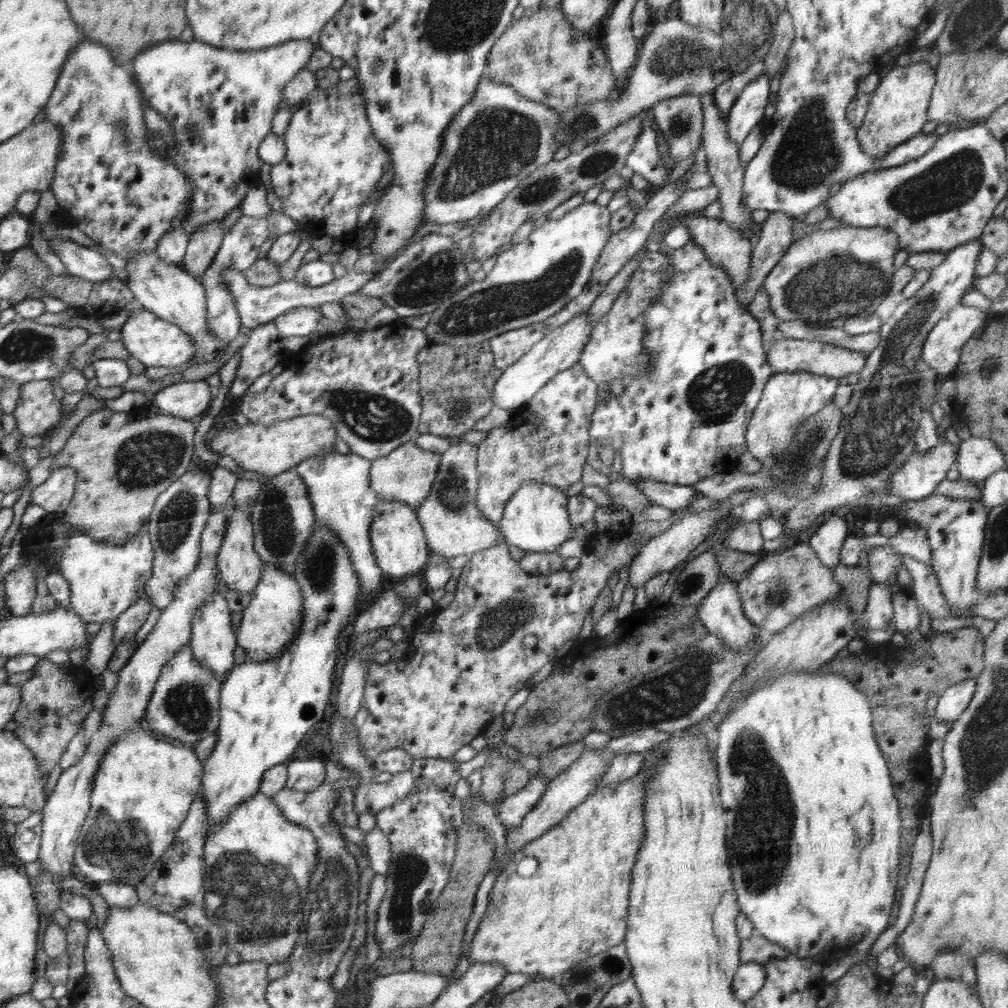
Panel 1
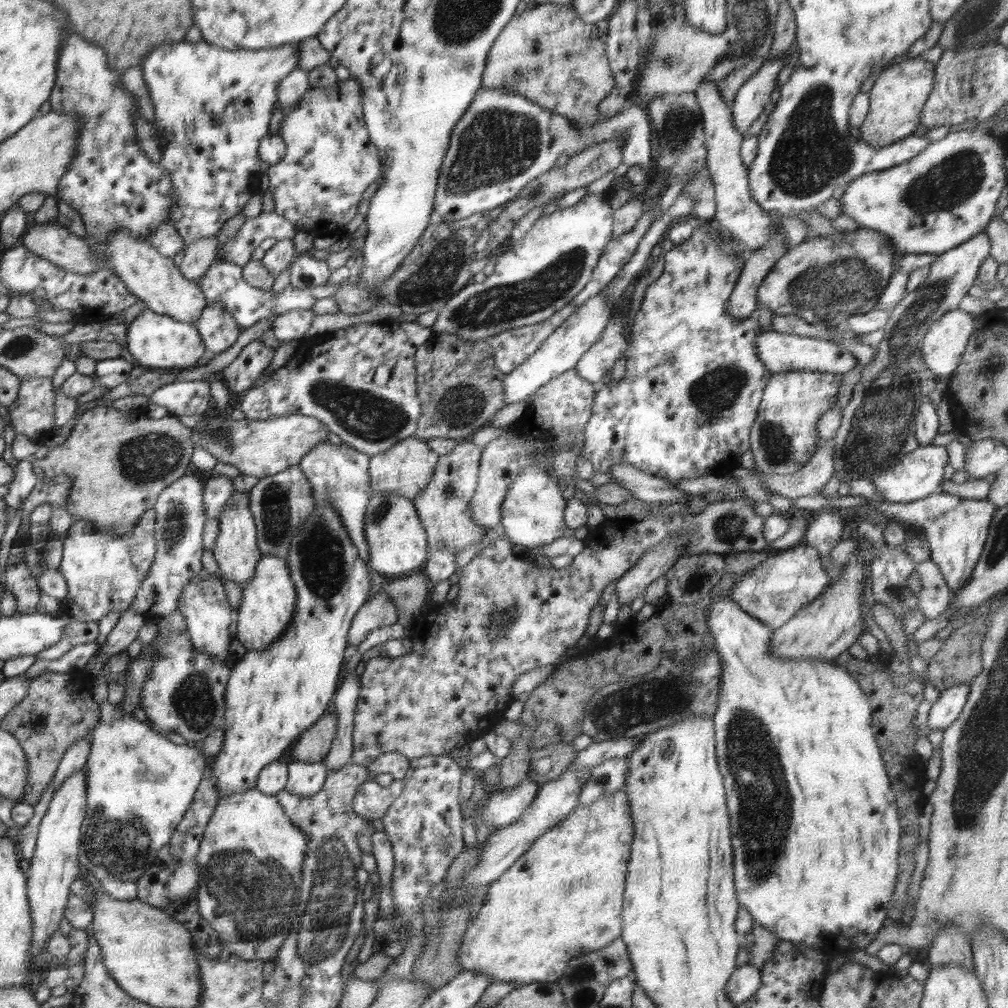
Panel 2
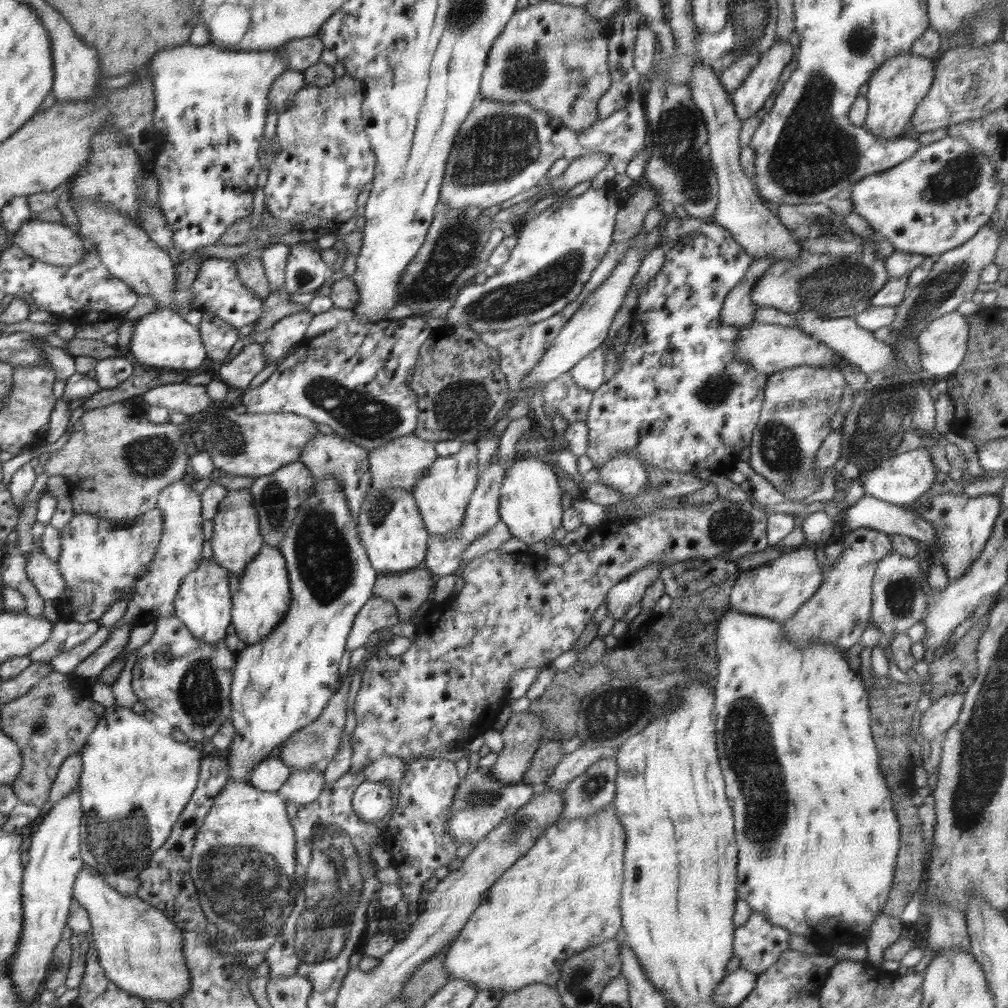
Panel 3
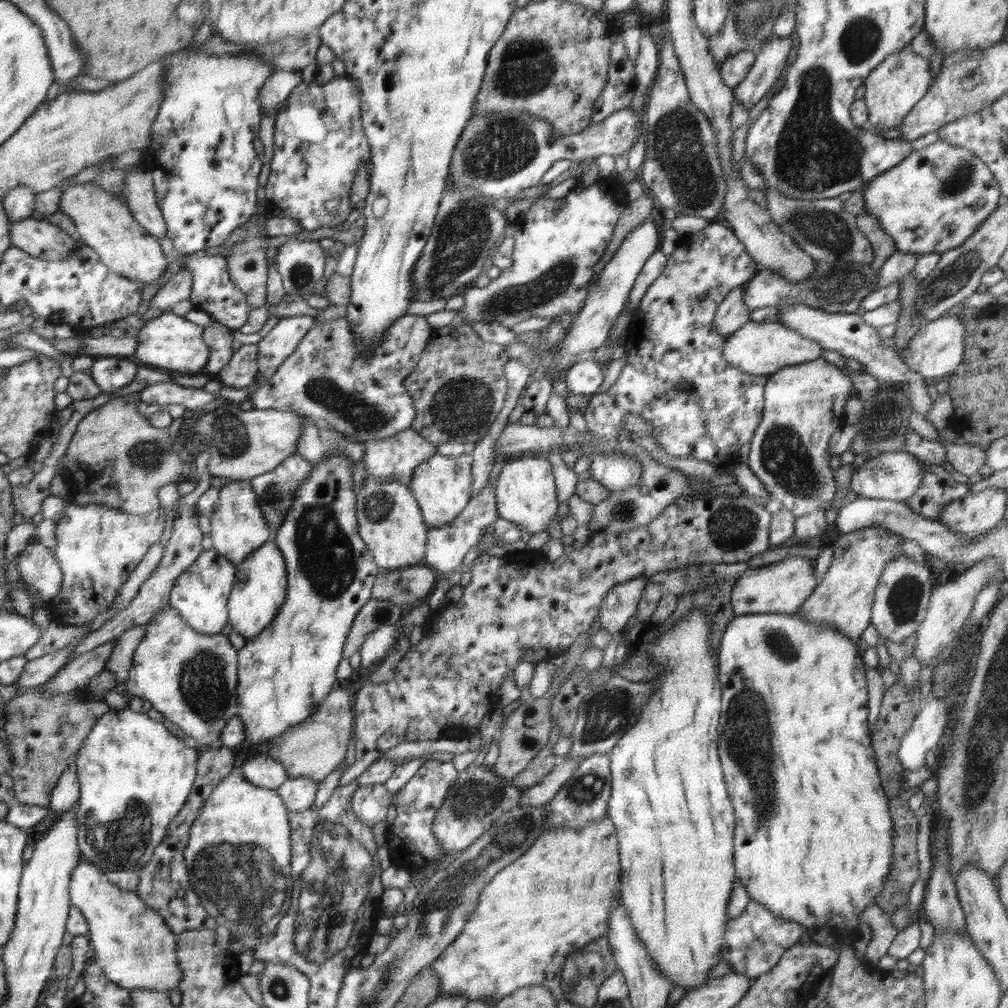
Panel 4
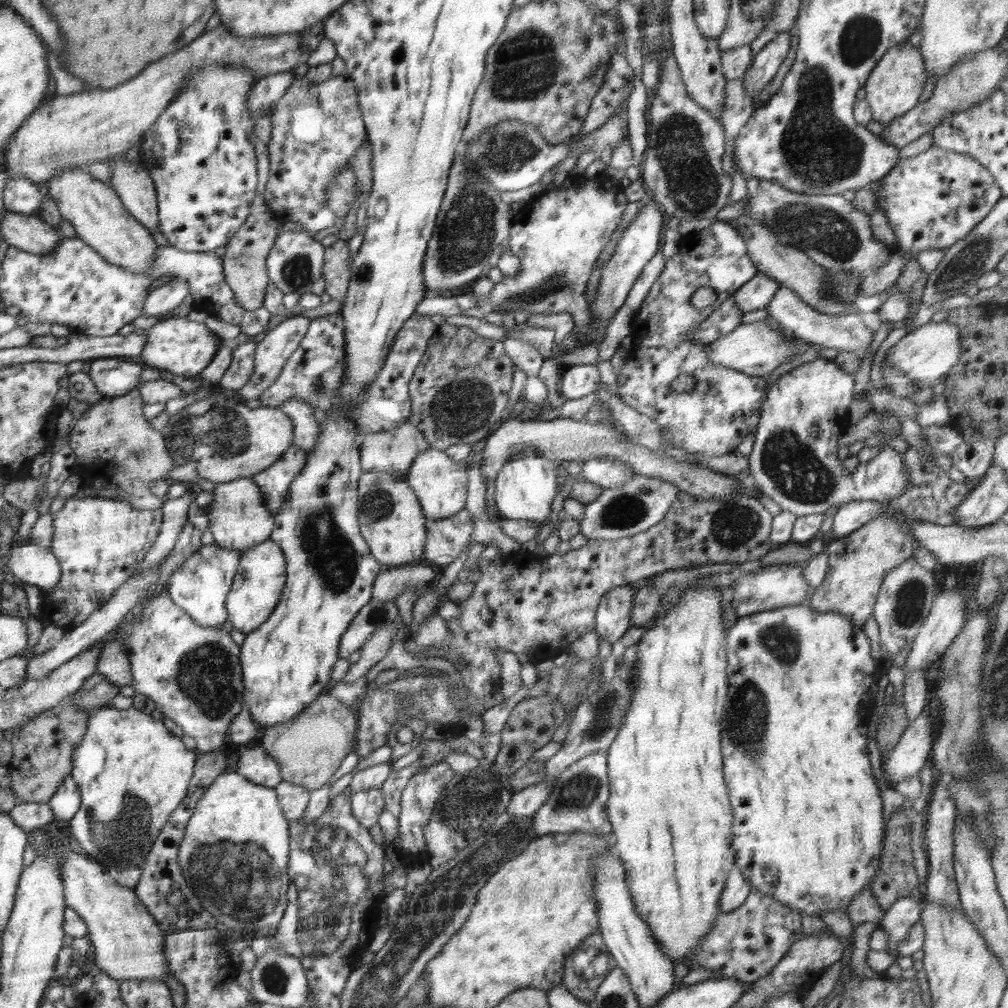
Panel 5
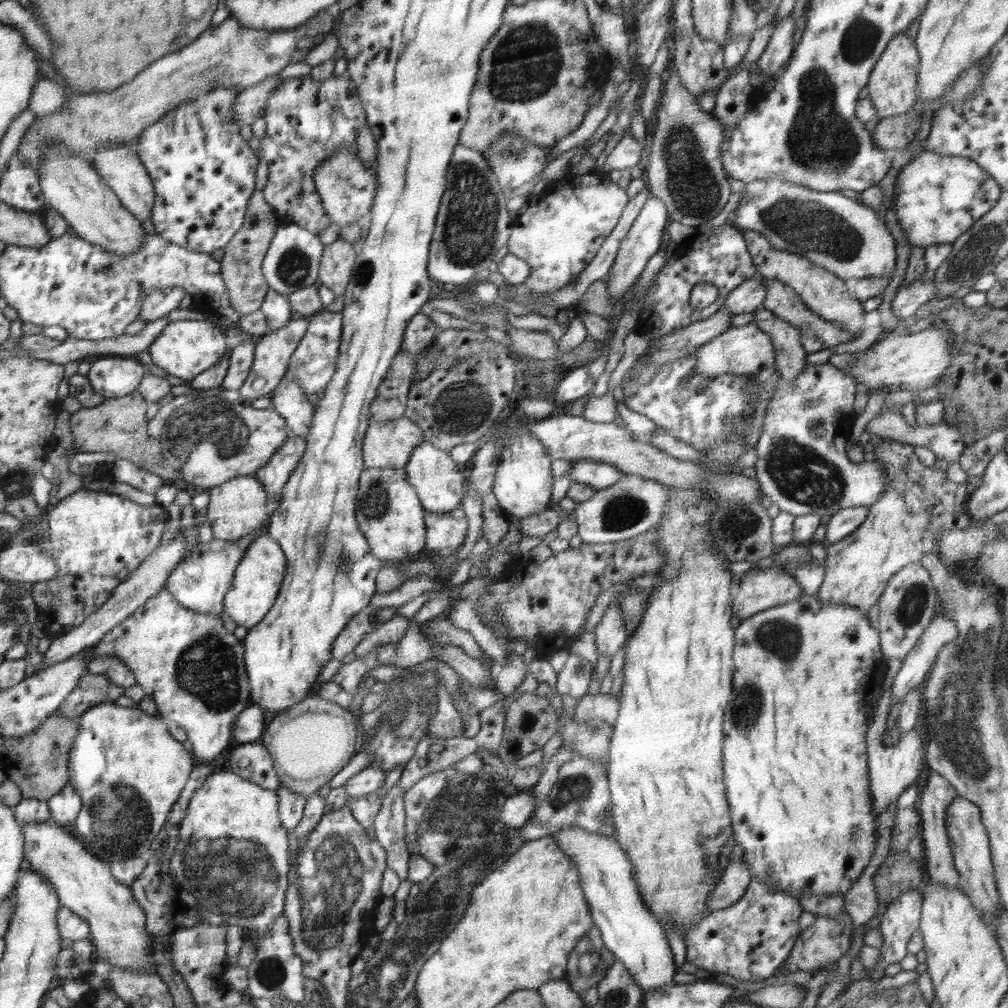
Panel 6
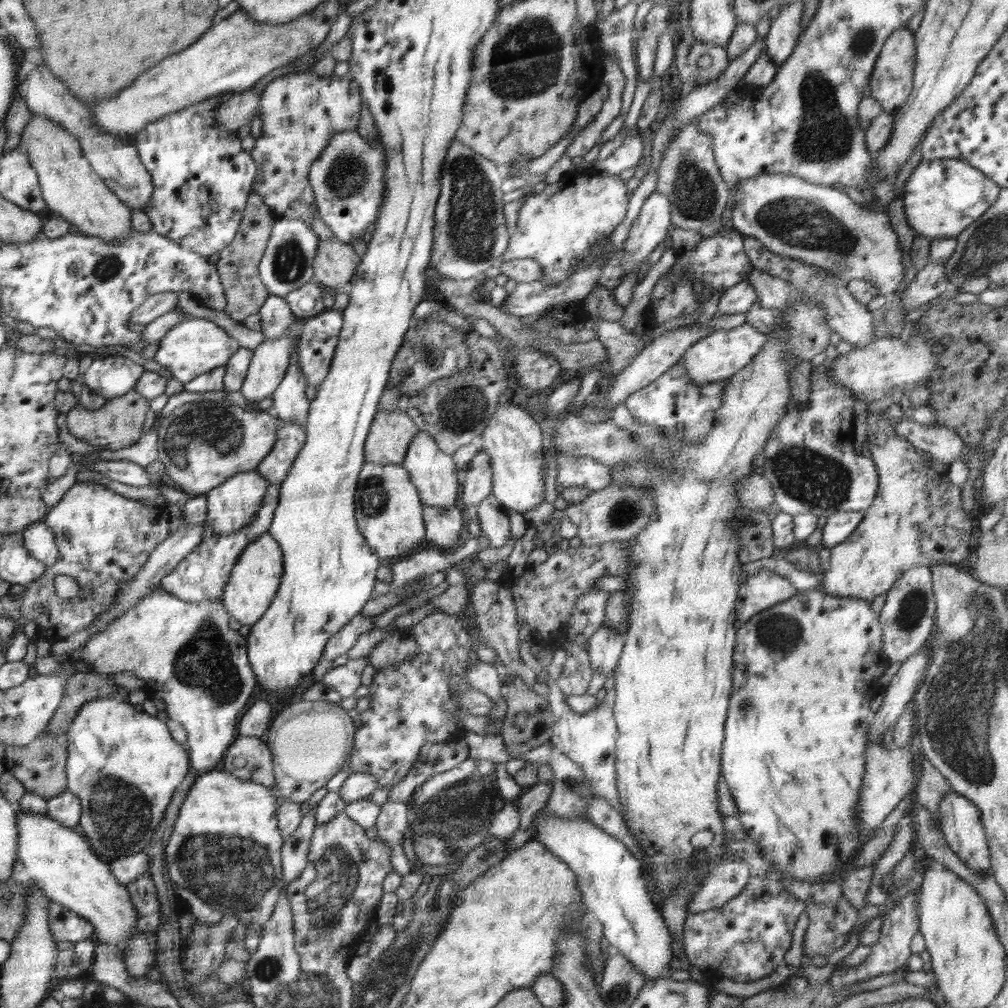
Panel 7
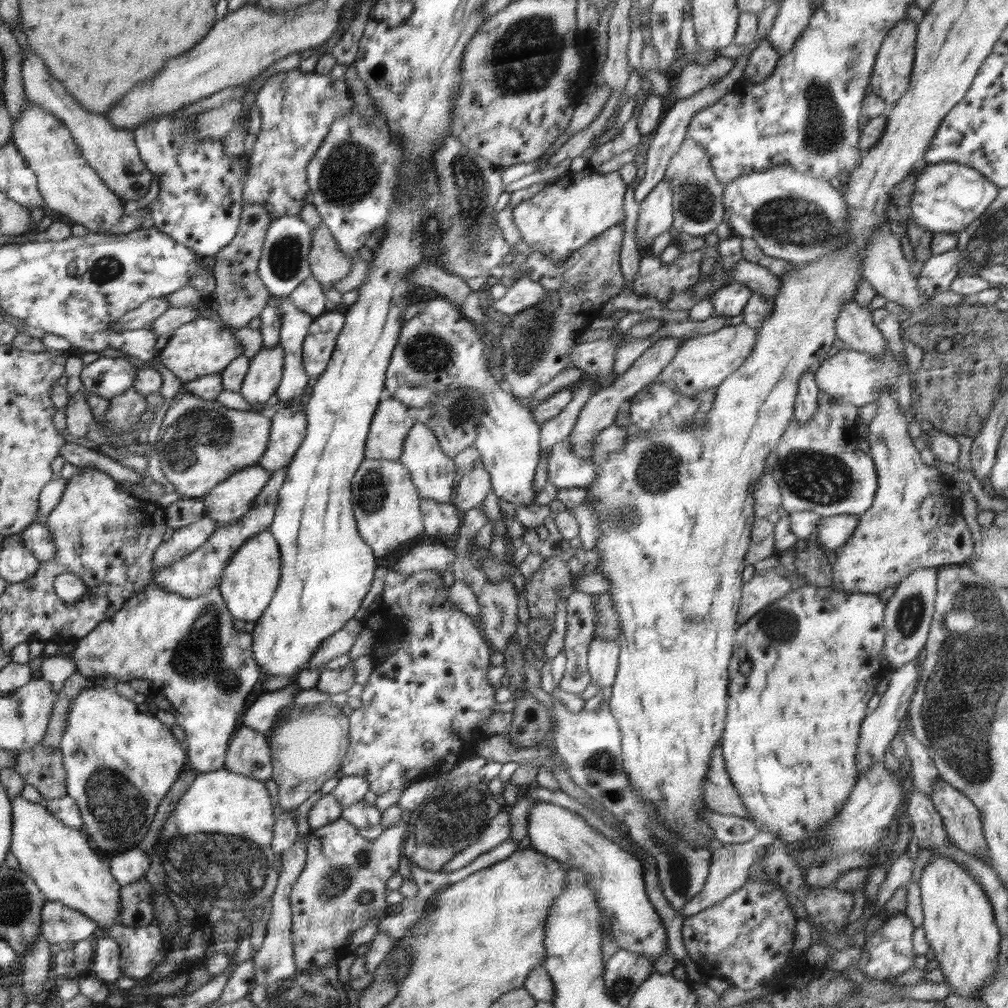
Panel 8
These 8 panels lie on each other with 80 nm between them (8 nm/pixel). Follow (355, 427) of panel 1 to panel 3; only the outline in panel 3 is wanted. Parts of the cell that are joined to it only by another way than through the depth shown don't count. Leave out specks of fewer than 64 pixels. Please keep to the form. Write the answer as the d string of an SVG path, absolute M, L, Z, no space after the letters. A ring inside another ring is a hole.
M408 316L394 320L384 318L376 323L362 323L353 319L340 323L315 337L304 337L294 354L286 357L265 382L243 391L240 404L246 406L246 413L293 412L307 416L316 423L330 426L344 440L369 451L374 450L391 440L413 434L419 410L417 394L409 387L409 379L413 375L421 346L434 331L423 317ZM392 358L398 361L398 367L390 382L380 385L375 379L376 372Z

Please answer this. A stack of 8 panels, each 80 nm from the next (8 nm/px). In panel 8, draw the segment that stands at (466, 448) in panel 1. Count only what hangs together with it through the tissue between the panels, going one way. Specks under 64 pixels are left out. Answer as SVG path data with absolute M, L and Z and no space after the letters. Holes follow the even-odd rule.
M415 422L405 438L399 461L410 471L414 486L419 497L435 500L436 502L452 502L458 482L453 459L446 456L440 448L436 435L421 422Z

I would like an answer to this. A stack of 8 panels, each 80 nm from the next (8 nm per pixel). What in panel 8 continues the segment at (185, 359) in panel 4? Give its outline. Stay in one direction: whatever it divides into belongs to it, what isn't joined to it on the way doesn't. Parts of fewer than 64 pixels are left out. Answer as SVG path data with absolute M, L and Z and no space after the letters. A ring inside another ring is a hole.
M200 316L188 324L179 326L169 337L165 348L157 355L160 357L160 362L184 383L206 375L221 373L232 361L239 359L243 351L244 348L234 336L232 329L224 326L220 320Z

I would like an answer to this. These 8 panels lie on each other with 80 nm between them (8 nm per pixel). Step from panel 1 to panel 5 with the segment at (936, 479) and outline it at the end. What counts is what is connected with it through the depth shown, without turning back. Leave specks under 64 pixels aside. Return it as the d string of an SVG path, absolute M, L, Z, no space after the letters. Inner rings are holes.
M817 359L803 363L780 376L767 388L761 408L761 417L754 430L754 445L749 455L749 472L756 481L761 495L775 500L782 511L797 517L807 514L825 514L830 508L840 508L854 501L888 501L902 496L909 483L909 470L903 456L891 447L883 449L867 463L850 471L842 469L837 458L839 436L851 426L849 406L854 399L854 374L846 373L832 360Z

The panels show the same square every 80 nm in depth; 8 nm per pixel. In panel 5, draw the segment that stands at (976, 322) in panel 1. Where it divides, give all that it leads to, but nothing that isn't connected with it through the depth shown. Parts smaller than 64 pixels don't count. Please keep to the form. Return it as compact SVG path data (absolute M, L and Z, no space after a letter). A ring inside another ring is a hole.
M928 321L914 331L904 335L884 358L883 365L904 373L920 389L934 387L944 382L944 376L958 362L960 357L959 328L950 321Z

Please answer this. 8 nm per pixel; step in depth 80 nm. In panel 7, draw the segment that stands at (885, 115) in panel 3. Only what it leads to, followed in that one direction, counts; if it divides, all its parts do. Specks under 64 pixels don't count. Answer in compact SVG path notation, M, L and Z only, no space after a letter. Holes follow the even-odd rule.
M908 27L895 30L886 39L881 53L876 59L874 71L872 71L868 84L868 87L870 87L870 97L880 103L882 113L894 116L897 110L906 103L908 95L912 92L914 68L916 65L915 33L912 33Z

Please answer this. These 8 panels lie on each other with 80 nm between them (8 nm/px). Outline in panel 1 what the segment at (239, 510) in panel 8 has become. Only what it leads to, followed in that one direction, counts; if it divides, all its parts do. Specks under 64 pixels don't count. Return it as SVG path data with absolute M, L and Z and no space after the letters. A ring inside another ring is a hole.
M231 511L230 522L227 523L227 534L224 535L223 547L218 554L219 578L222 579L231 591L248 592L255 588L262 579L262 562L256 552L254 524L248 512Z

